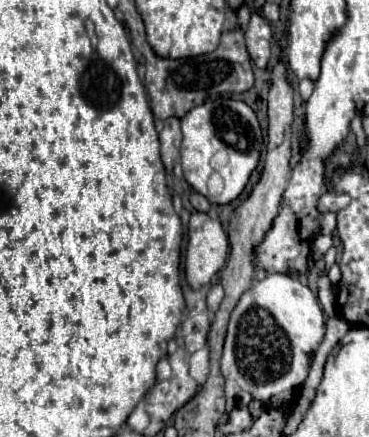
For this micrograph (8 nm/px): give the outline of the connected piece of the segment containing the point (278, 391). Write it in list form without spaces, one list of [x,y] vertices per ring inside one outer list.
[[[269,273],[263,279],[255,281],[239,299],[231,313],[225,349],[221,357],[221,373],[225,379],[235,381],[243,391],[251,393],[253,399],[259,399],[267,407],[279,407],[291,403],[295,391],[309,373],[309,353],[315,351],[325,335],[325,315],[317,301],[317,295],[307,287],[295,281],[285,273]]]

